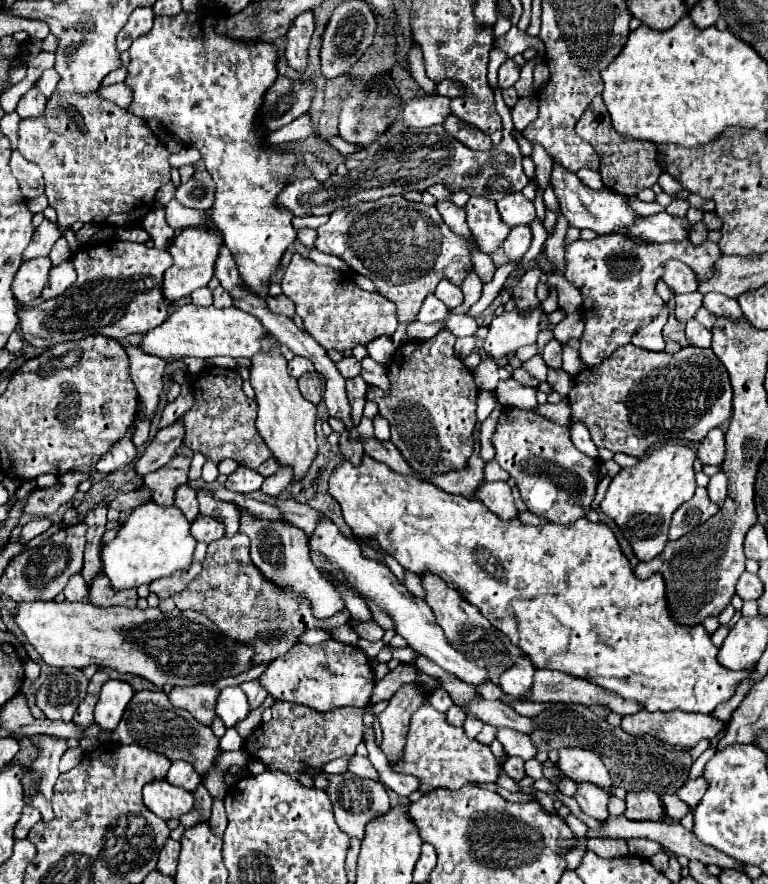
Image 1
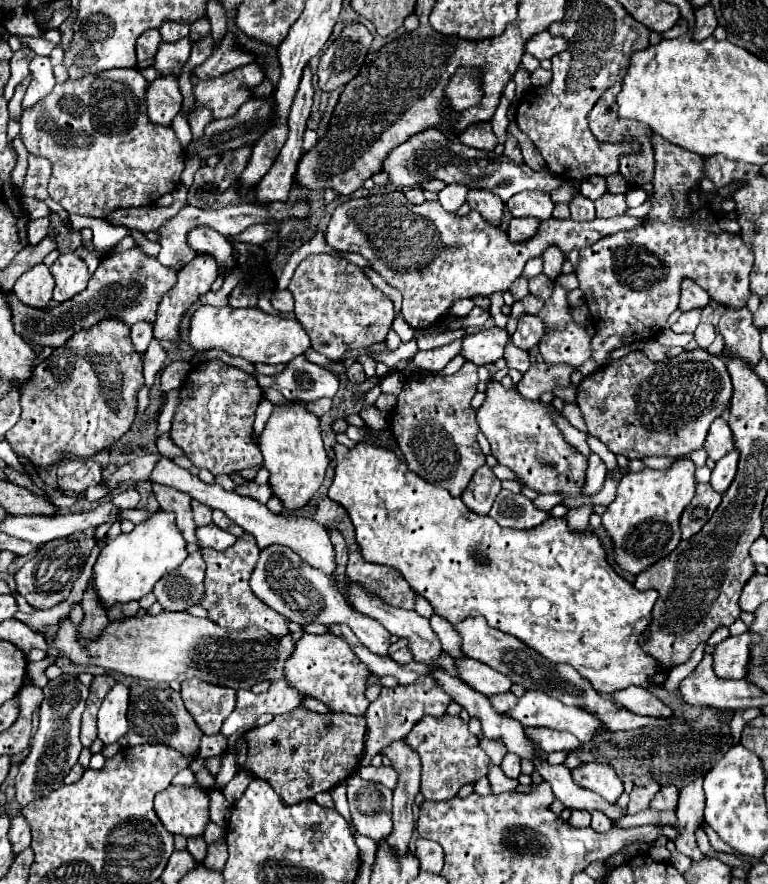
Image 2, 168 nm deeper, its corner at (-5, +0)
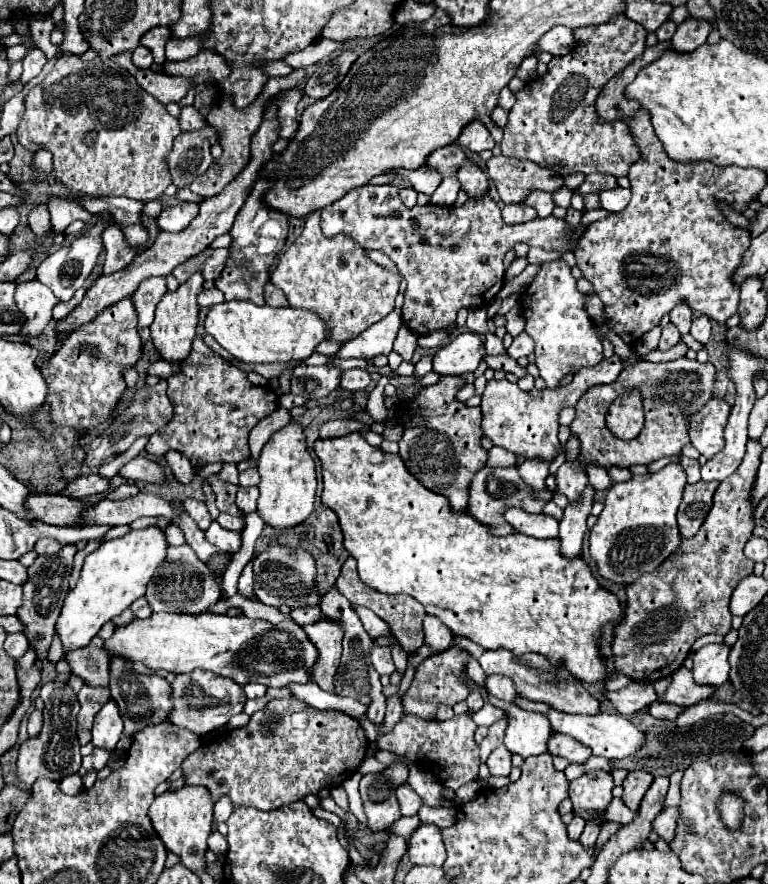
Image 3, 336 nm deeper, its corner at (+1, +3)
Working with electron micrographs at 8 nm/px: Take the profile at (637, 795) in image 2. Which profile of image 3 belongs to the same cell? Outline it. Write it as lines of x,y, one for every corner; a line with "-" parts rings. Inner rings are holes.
634,770
628,774
628,778
624,780
622,788
624,788
624,796
622,800
626,802
626,806
630,806
630,810
638,810
640,808
640,802
646,794
646,790
650,788
652,784
652,774
644,772
644,770

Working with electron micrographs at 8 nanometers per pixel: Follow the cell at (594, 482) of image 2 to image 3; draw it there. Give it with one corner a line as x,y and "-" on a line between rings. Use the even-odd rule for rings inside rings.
586,488
582,506
566,506
560,522
560,554
564,558
578,558
582,552
582,538
586,532
586,518
594,504
594,490

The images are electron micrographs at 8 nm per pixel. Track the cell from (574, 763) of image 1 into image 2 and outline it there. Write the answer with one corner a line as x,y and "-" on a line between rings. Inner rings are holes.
588,761
580,767
572,769
572,777
580,787
586,787
598,795
602,795
608,803
616,803
622,795
622,781
616,771
608,763

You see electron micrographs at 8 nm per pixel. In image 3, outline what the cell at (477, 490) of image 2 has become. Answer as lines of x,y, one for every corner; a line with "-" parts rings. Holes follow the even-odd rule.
482,468
478,474
474,474
474,482
470,486
470,506
468,506
468,514
472,518
476,518
478,522
482,522
484,526
488,526
492,536
506,536
508,532
508,522
504,520
504,510
508,508
524,508
526,512
532,514
540,514
546,506
546,502
552,500
552,492
548,490
532,490
522,476
518,474
516,468

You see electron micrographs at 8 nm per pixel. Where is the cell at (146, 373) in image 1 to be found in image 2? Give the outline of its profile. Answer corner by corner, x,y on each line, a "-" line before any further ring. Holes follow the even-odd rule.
144,323
132,325
130,337
132,337
132,345
134,345
136,353
138,353
140,357
144,357
144,353
146,353
146,349
148,349
150,341
154,339
154,337
152,337
152,325
144,325

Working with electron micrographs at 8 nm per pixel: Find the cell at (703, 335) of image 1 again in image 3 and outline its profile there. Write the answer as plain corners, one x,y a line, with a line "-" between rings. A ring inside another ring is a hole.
698,316
698,318
692,322
692,330
690,330
690,334
692,334
698,342
706,344
708,338
710,338
710,332
712,332
710,318
706,318
706,316

